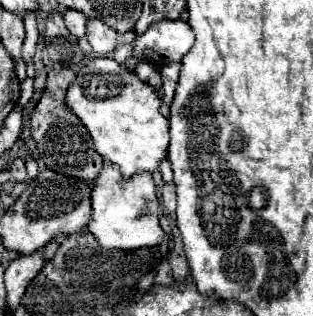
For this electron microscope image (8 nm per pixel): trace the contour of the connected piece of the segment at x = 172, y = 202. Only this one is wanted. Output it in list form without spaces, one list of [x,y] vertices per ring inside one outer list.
[[[166,183],[162,189],[162,203],[166,207],[166,211],[172,215],[176,211],[176,187],[174,183]]]

